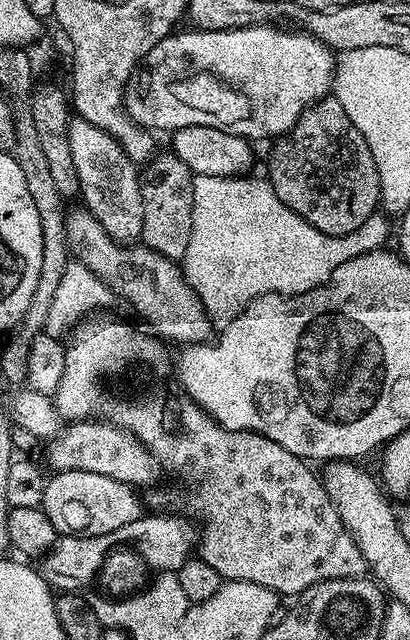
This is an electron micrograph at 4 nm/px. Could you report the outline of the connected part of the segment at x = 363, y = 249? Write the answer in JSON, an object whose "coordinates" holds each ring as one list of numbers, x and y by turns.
{"coordinates":[[193,176,193,212,191,213,191,239,187,241,187,253,183,260,185,280,195,289,199,301,203,301,203,309,209,314,214,325,224,325,235,321,255,297,263,297,267,293,276,295,298,295,307,293,319,285,323,285,343,265,343,261,351,261,351,257,359,257,363,253,380,251,389,239,390,220,378,213,367,217,359,229,350,235,328,235,319,233,315,225,311,225,299,213,295,213,273,192,268,178,249,179,250,177,207,177]]}

